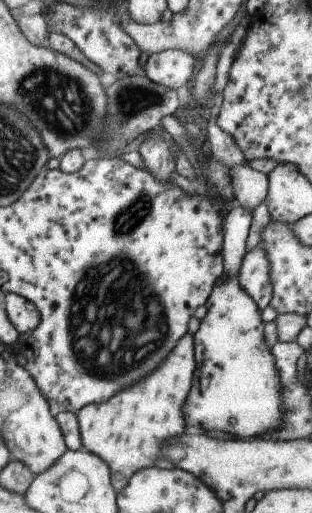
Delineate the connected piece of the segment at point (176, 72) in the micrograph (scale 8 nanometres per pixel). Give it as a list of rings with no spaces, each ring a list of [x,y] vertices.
[[[164,50],[149,54],[142,71],[152,83],[176,90],[189,79],[197,61],[198,58],[182,50]]]

